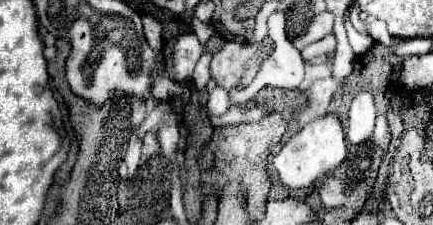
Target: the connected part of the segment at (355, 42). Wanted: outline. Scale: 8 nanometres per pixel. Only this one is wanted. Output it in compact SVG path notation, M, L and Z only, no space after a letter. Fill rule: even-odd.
M346 19L344 25L347 31L349 43L355 55L359 57L365 54L373 54L373 40L367 38L367 36L361 36L359 32L356 32L349 19Z

